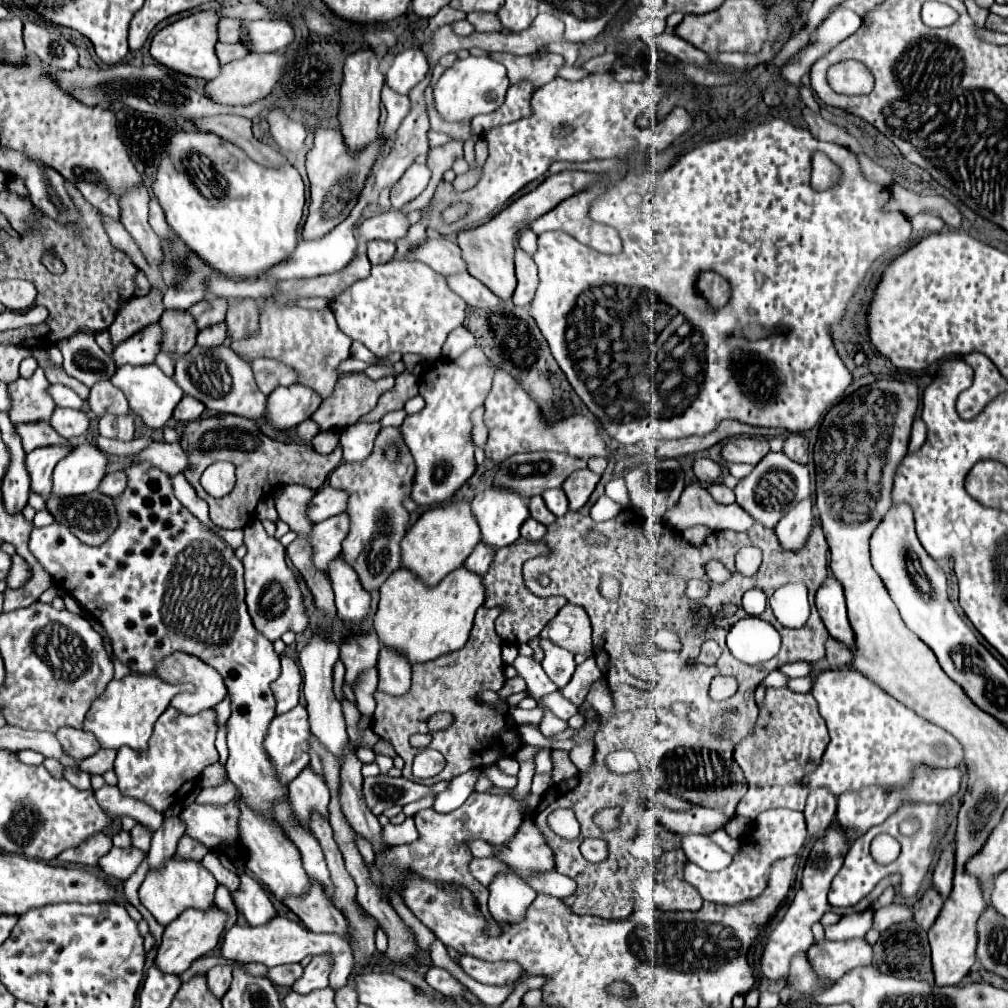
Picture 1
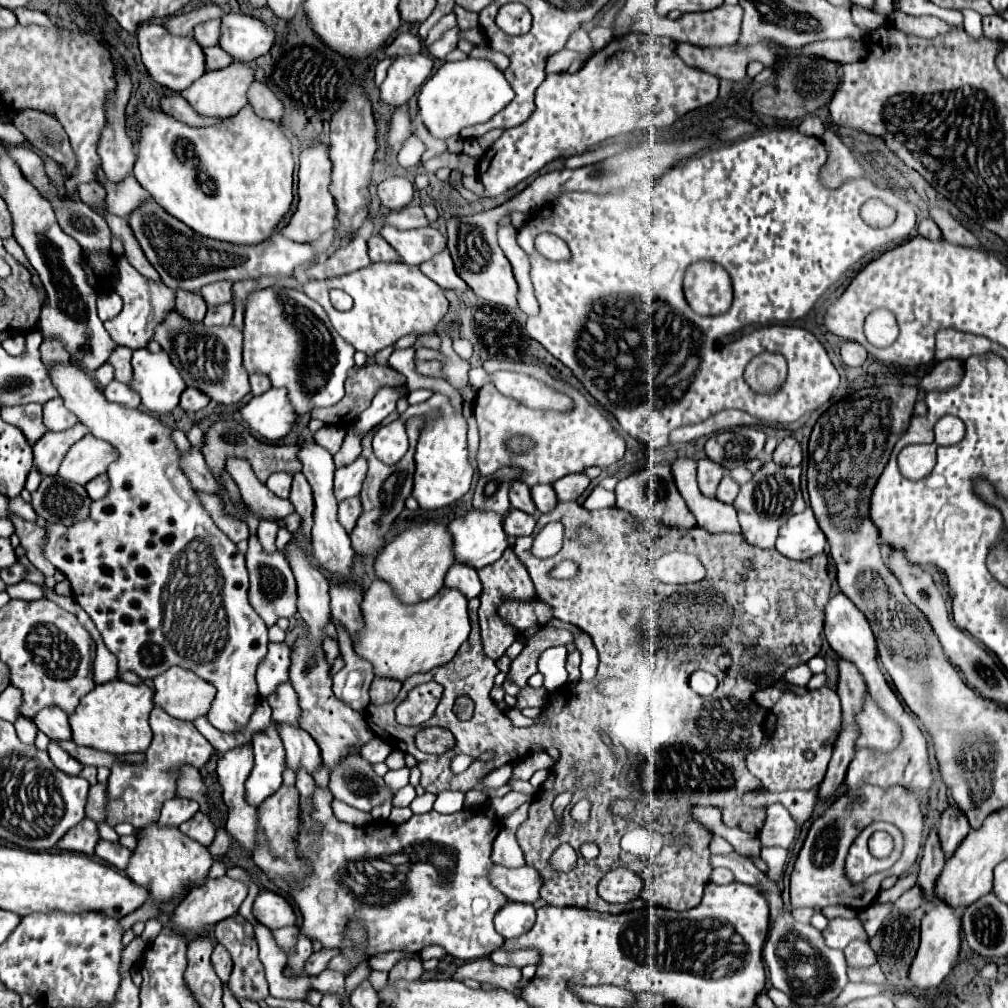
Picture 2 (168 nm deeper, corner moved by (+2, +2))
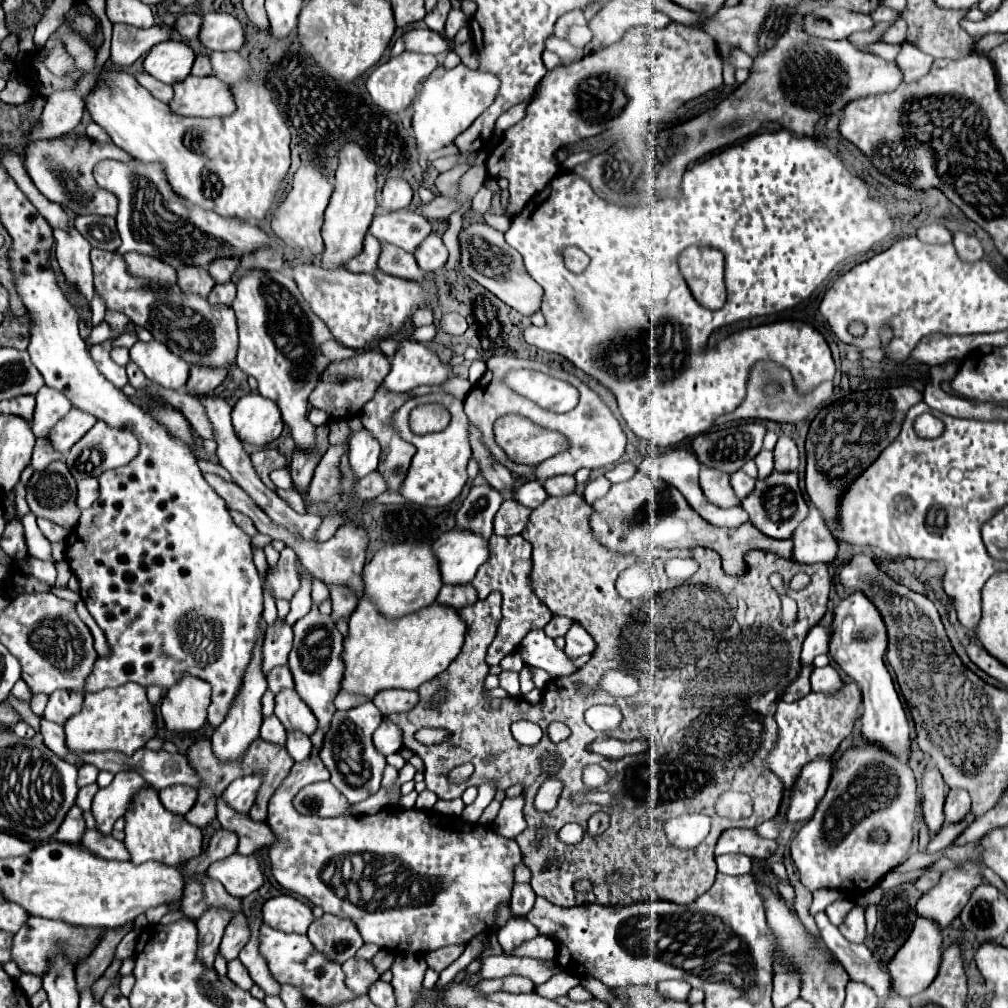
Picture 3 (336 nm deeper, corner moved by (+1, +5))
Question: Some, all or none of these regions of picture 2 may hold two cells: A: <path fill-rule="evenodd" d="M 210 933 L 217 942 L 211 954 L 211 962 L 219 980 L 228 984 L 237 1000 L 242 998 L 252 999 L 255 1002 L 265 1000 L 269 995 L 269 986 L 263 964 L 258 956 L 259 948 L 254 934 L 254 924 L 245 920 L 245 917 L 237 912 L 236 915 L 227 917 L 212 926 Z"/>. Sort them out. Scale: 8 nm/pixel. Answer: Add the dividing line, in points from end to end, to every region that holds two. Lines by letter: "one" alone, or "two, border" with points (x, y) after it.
A: two, border (217, 943), (220, 943), (231, 957), (232, 968), (228, 983)

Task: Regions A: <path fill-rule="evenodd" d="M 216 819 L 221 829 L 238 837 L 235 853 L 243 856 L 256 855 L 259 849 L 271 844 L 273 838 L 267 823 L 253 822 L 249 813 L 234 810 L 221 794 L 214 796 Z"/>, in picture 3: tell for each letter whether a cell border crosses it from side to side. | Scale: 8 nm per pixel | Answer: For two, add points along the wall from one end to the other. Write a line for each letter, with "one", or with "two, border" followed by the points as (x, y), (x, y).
A: one

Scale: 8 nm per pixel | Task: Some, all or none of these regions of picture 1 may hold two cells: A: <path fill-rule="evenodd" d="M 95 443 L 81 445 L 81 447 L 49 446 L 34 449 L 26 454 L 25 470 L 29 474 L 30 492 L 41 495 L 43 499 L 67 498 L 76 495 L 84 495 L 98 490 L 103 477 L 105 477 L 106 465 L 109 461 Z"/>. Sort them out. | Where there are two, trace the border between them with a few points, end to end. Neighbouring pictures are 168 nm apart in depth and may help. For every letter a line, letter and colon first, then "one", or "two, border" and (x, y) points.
A: two, border (72, 447), (52, 470), (49, 493), (51, 496)

